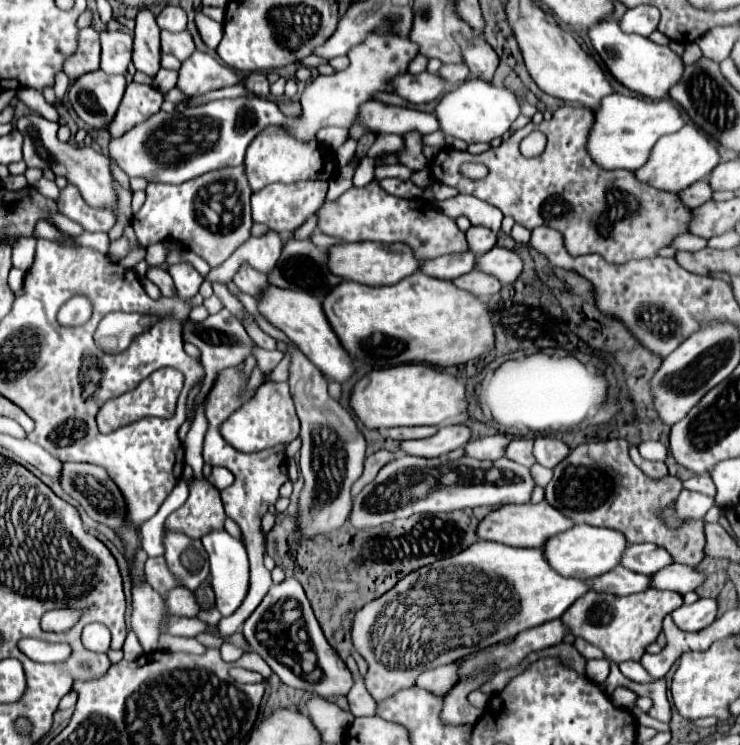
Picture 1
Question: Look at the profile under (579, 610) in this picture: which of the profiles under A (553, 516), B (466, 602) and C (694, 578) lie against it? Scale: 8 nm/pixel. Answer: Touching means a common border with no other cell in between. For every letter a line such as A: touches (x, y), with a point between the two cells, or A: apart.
A: apart
B: touches (574, 602)
C: touches (668, 590)

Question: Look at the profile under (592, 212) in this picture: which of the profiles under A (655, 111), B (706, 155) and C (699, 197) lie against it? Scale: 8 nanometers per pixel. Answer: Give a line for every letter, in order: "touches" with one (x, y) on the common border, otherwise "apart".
A: touches (592, 157)
B: touches (653, 186)
C: touches (684, 202)

